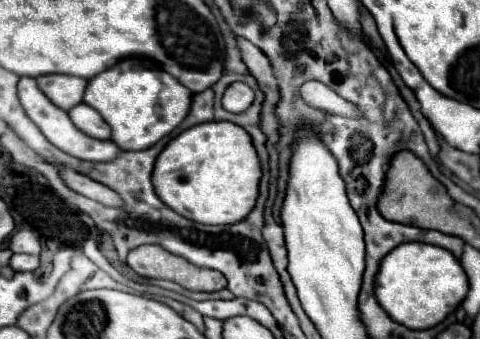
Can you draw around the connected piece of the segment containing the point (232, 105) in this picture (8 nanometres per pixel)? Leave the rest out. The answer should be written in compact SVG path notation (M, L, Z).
M250 87L234 89L234 95L230 99L222 99L222 105L230 113L244 113L254 101L254 91Z

